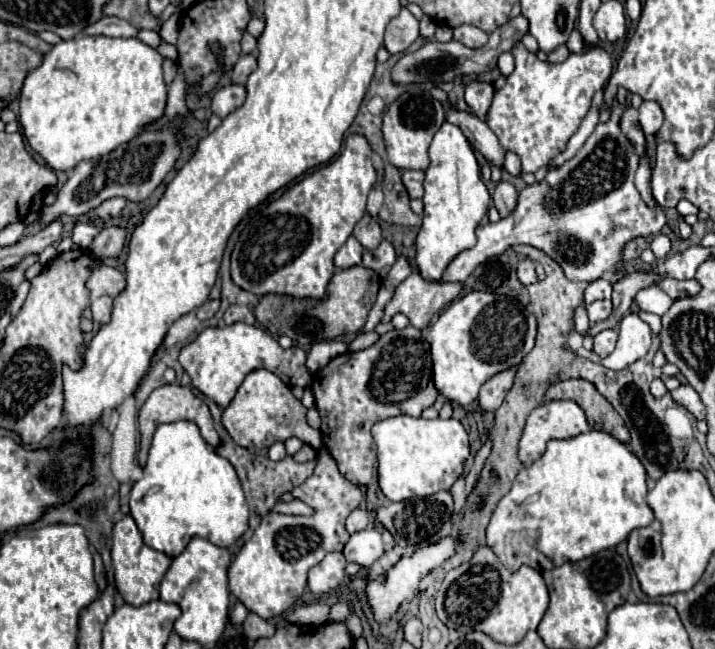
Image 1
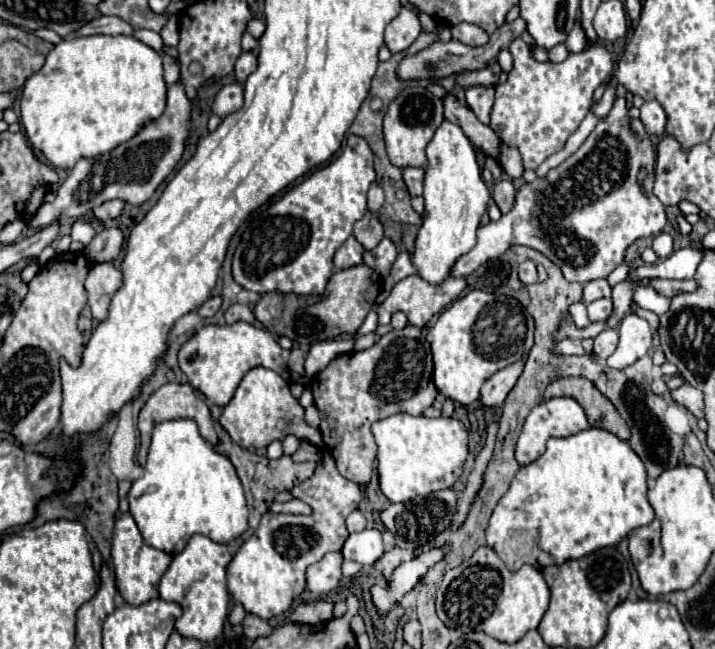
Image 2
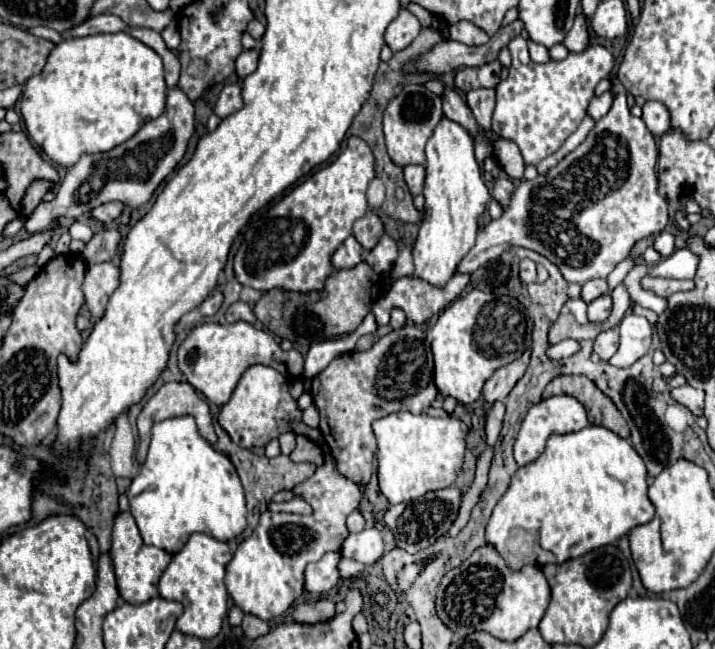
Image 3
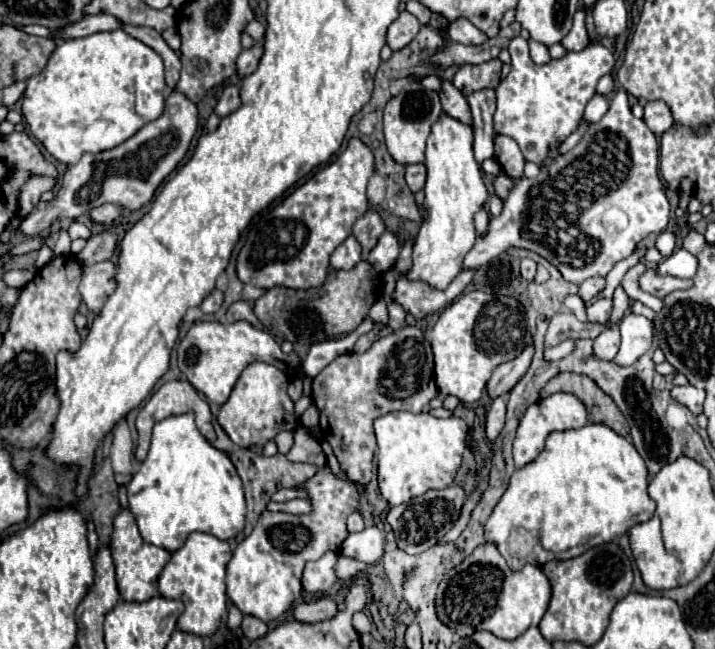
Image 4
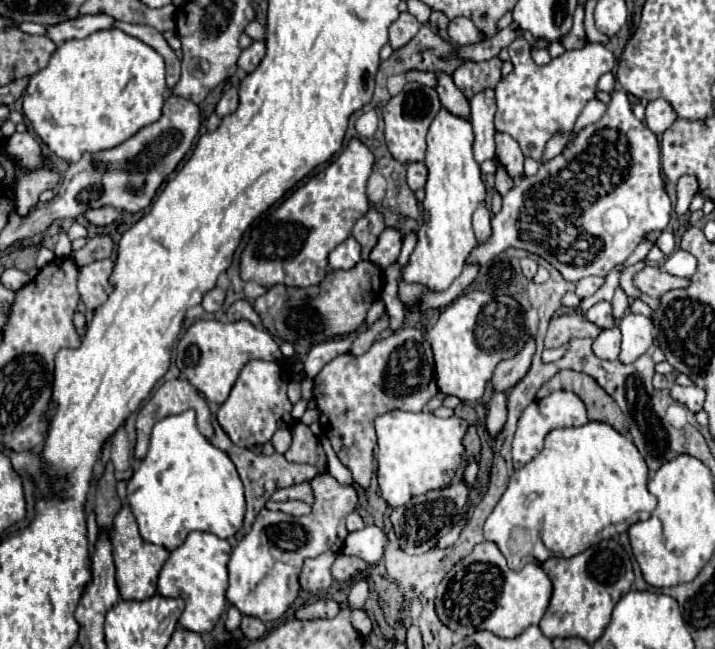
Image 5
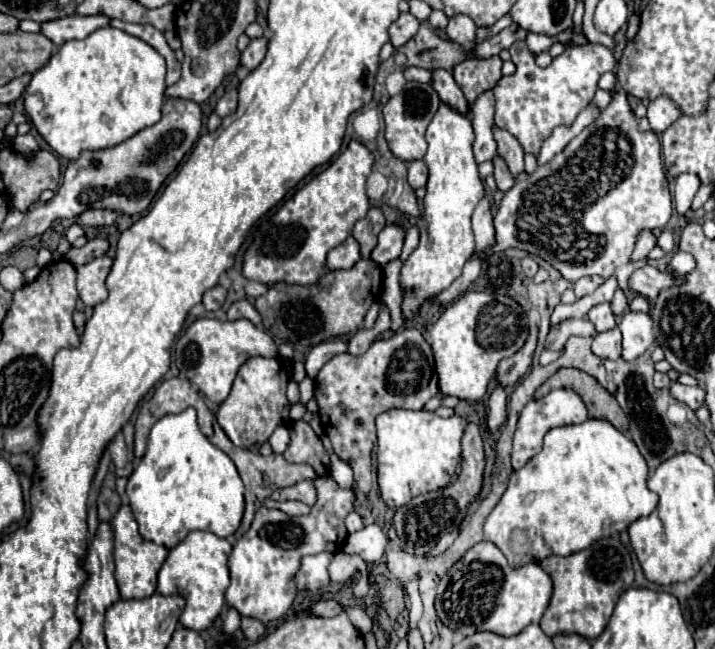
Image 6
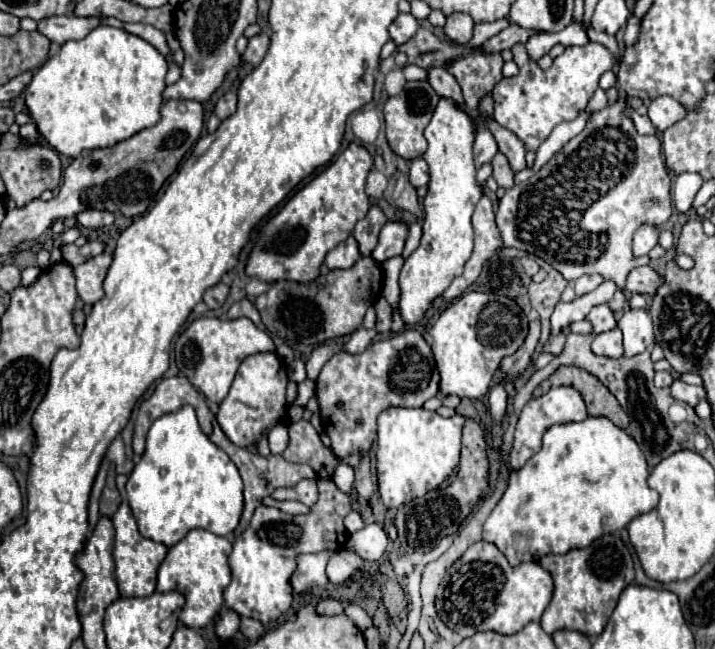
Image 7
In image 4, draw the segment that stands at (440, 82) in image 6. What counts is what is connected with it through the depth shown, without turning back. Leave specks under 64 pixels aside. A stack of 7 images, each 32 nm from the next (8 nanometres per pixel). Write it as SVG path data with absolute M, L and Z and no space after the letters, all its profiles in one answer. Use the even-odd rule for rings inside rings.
M442 80L440 100L442 100L442 110L444 110L450 118L460 120L462 124L472 126L472 114L470 114L468 102L466 102L464 94L462 94L462 92L452 84L452 82Z

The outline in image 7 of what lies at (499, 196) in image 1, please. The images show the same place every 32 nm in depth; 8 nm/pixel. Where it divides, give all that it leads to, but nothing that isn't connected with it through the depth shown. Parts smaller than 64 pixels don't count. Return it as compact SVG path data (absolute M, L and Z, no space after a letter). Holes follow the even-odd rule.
M496 154L494 156L494 160L492 160L492 164L494 164L494 180L498 182L498 186L502 186L502 188L512 188L514 184L512 184L512 180L514 180L514 172L510 170L510 164L508 164L508 160L504 160L504 154Z

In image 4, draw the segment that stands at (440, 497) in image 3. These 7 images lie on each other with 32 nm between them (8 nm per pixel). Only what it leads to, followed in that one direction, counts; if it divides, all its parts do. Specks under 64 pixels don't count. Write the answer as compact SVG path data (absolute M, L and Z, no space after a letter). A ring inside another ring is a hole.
M448 486L444 490L432 490L426 492L424 496L418 496L416 500L410 500L408 504L392 506L390 512L386 514L386 522L392 526L396 534L396 544L408 554L420 554L434 546L458 520L460 508L464 504L464 490L460 486Z

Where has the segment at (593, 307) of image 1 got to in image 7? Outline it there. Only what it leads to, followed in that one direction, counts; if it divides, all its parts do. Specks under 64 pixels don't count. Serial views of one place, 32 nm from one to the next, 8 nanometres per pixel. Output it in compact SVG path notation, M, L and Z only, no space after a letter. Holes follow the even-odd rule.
M608 304L594 306L594 308L590 310L590 314L588 314L588 320L592 322L592 326L594 326L594 332L596 332L596 334L616 328L616 314L608 308Z

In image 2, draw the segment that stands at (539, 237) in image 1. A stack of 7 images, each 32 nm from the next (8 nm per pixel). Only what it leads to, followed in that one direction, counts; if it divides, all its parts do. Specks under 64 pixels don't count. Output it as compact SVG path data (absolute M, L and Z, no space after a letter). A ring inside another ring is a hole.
M616 98L610 114L596 124L586 142L546 178L524 184L516 192L512 210L498 222L478 228L476 246L462 254L450 278L468 278L480 264L498 258L510 246L530 246L560 266L570 282L606 278L622 260L626 248L642 238L660 234L666 226L666 208L652 196L654 146L640 120L628 120L626 100ZM648 168L648 184L636 184L636 172Z

